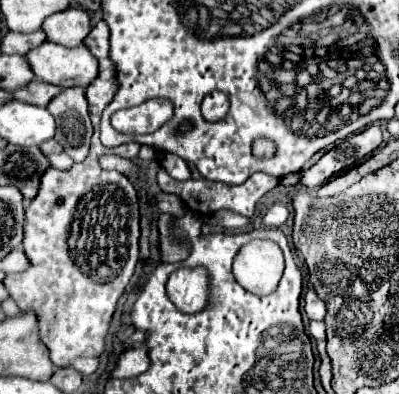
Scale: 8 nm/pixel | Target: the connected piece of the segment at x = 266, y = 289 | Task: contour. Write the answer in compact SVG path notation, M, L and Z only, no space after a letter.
M253 240L234 258L236 282L256 296L272 294L282 278L282 250L270 240Z

